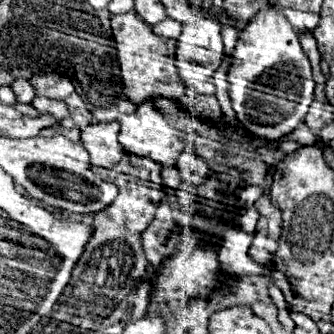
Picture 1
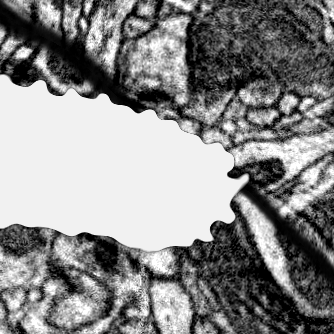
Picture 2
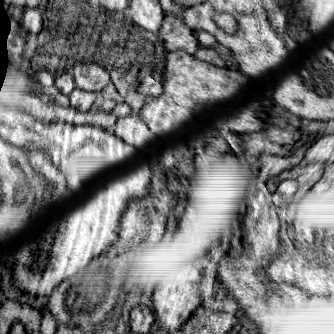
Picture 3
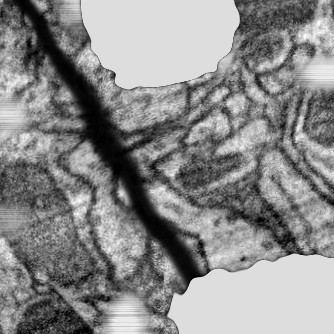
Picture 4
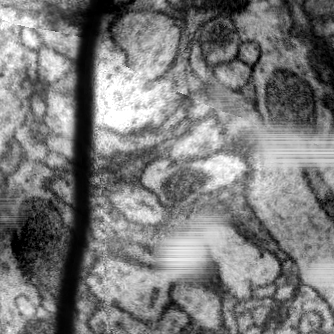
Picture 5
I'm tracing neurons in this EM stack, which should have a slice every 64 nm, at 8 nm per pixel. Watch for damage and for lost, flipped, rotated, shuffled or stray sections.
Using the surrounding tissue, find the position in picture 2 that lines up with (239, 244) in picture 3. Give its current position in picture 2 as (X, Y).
(114, 259)

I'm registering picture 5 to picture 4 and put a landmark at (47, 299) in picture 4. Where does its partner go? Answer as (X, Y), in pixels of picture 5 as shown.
(50, 315)

